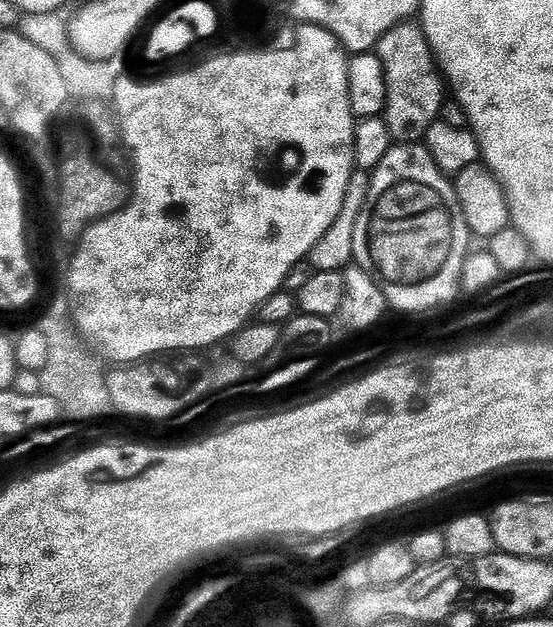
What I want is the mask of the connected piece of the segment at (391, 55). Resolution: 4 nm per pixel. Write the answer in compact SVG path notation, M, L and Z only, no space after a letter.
M413 21L392 27L377 42L375 54L387 77L387 105L383 118L393 142L397 145L420 144L427 129L438 122L441 107L447 101L447 87L424 29Z

